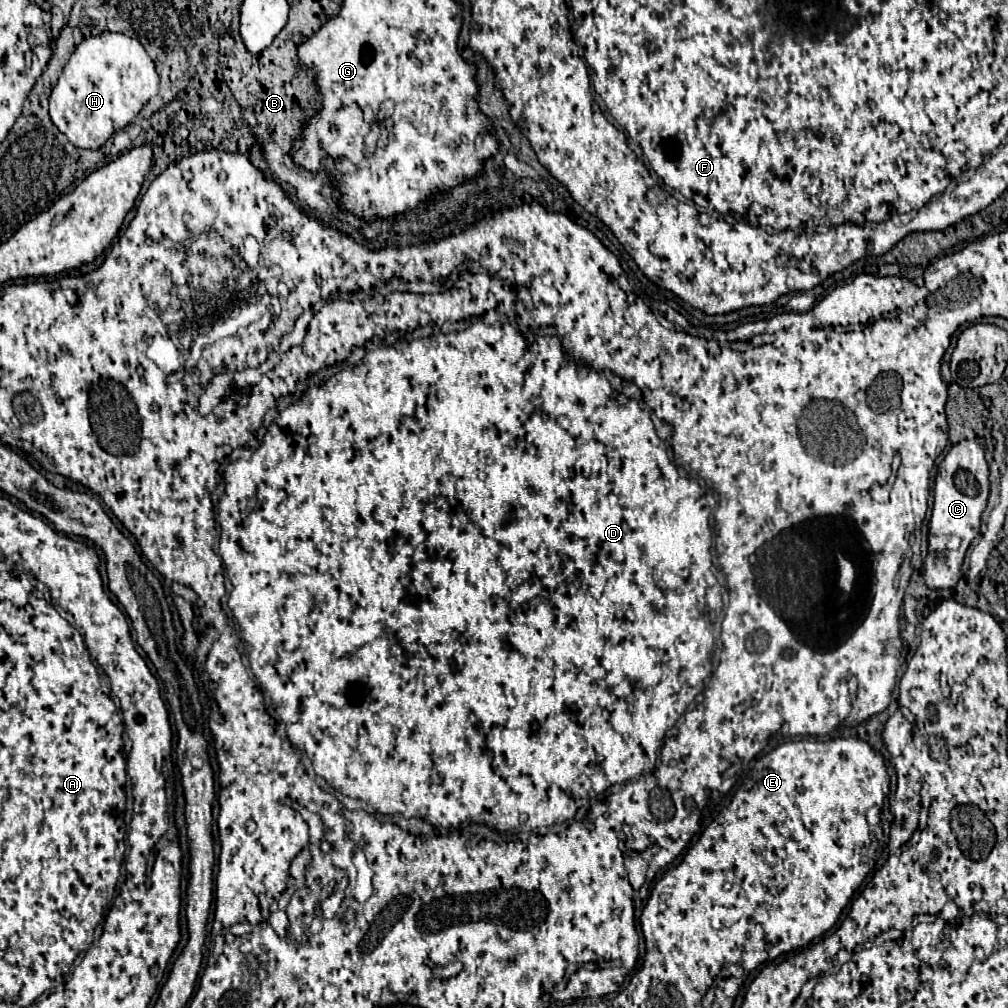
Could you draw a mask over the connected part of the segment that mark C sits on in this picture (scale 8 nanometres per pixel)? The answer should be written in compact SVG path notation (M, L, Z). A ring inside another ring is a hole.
M960 441L958 445L952 445L952 449L946 453L944 461L938 467L936 483L934 483L934 507L932 507L932 519L930 519L930 533L928 533L928 555L924 559L924 579L928 589L954 589L962 577L962 561L964 555L972 543L972 539L980 533L980 517L986 509L990 493L990 481L988 481L988 463L984 459L984 451L976 441Z

